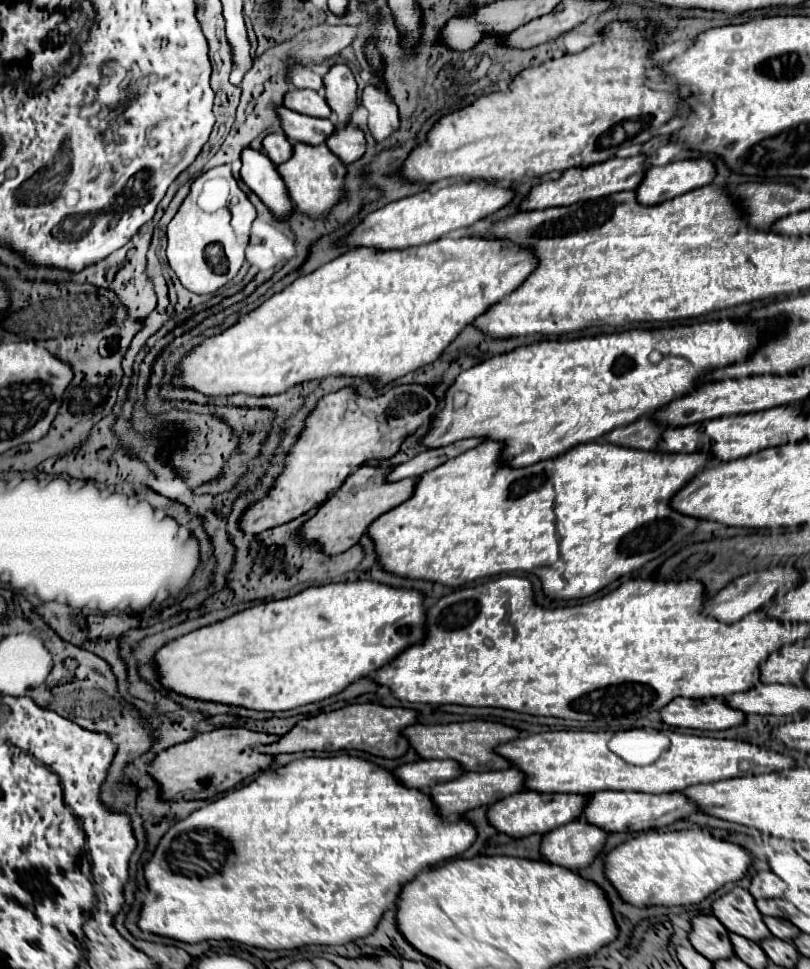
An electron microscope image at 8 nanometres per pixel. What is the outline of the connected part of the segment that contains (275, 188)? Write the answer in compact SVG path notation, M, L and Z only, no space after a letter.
M249 147L241 153L241 161L243 183L265 203L277 221L289 221L295 215L295 203L291 203L287 187L271 159Z

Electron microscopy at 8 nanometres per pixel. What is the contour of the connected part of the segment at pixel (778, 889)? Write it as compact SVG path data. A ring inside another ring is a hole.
M771 871L755 873L751 887L749 887L749 891L755 899L759 899L759 897L783 897L785 889L787 889L787 883L783 883L783 879L779 879Z

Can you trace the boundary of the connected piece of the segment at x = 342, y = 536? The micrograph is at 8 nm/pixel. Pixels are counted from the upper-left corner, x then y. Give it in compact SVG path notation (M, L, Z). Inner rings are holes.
M363 465L355 473L349 475L349 479L335 491L335 495L303 525L301 533L305 539L317 539L323 543L325 553L335 555L341 551L347 551L353 547L361 535L367 531L369 523L373 523L377 517L381 517L385 511L395 509L395 505L405 503L419 481L419 477L401 479L401 481L387 481L387 475L395 467L385 465Z

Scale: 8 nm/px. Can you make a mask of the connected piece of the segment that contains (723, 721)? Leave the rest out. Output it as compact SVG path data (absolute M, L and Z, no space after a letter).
M673 699L661 709L661 717L671 727L691 729L729 729L745 723L749 715L731 711L723 699Z

